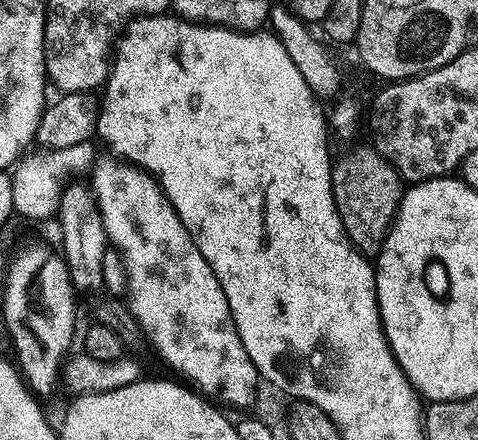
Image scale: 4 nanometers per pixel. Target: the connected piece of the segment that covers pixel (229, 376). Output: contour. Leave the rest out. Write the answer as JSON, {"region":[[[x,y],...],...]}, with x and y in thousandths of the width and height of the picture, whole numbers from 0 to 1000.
{"region":[[[241,352],[230,355],[199,357],[186,384],[186,427],[215,500],[224,545],[255,582],[266,618],[266,657],[291,657],[291,693],[324,693],[324,702],[333,702],[333,720],[349,730],[349,739],[320,757],[326,798],[341,802],[343,816],[370,845],[410,866],[404,870],[418,886],[458,884],[460,898],[483,920],[531,923],[538,870],[546,859],[529,816],[521,816],[513,798],[513,780],[504,780],[504,761],[496,761],[471,661],[462,661],[462,643],[454,643],[446,607],[437,607],[437,598],[429,598],[429,580],[412,570],[412,552],[404,552],[387,507],[379,507],[331,409],[291,375]]]}

